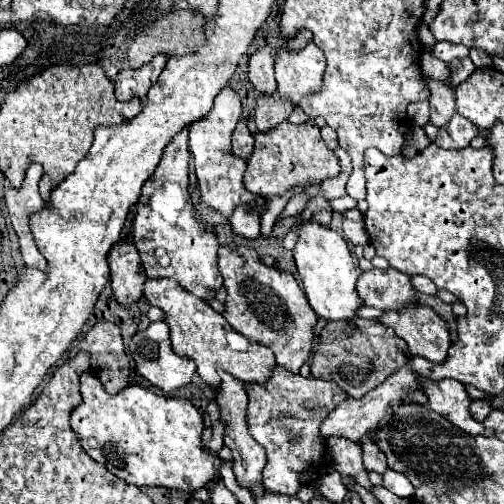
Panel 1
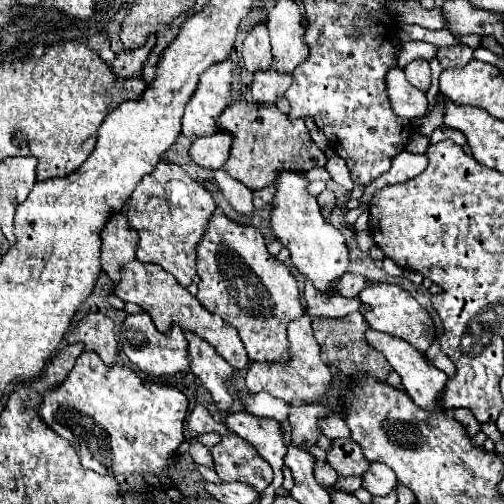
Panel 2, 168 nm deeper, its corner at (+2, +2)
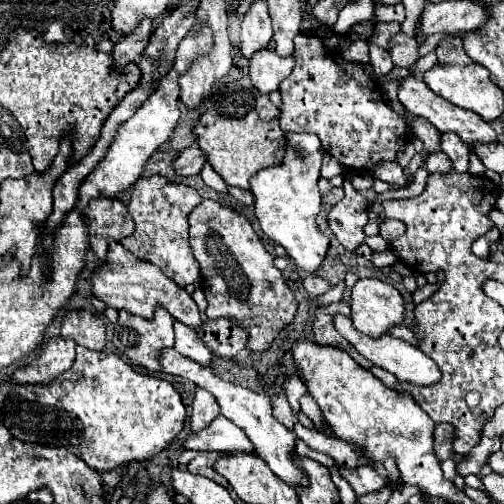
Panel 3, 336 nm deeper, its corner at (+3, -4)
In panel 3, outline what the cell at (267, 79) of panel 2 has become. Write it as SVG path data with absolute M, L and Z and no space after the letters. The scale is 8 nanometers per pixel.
M272 44L264 50L258 50L252 58L250 58L250 78L254 88L258 88L258 92L262 94L270 94L274 90L278 90L278 84L290 76L294 68L294 58L280 58Z

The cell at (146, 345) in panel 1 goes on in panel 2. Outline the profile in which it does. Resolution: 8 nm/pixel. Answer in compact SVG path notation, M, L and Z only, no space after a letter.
M129 314L121 326L119 332L119 344L123 348L123 352L127 354L127 358L139 366L147 376L175 376L179 372L191 372L191 356L189 356L189 348L187 348L187 340L185 334L181 330L177 330L177 326L173 326L171 334L165 336L163 332L159 332L151 320L149 314Z

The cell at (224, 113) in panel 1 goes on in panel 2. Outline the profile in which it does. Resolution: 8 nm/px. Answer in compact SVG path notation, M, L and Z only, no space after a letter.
M231 60L211 66L199 78L199 86L185 106L181 118L181 134L191 142L195 138L219 132L217 118L231 104Z

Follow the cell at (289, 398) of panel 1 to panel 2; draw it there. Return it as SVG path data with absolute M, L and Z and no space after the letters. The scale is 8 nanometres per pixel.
M307 314L293 320L287 326L287 338L291 342L291 354L293 354L291 362L287 362L287 364L275 364L275 362L271 362L271 364L267 364L267 362L255 364L253 362L247 368L247 376L245 376L247 390L253 392L253 394L269 392L275 398L285 400L287 404L321 400L327 394L329 386L331 386L331 372L329 372L327 364L319 356L319 344L315 342L315 336L313 336L313 330L311 330L311 320L309 320Z

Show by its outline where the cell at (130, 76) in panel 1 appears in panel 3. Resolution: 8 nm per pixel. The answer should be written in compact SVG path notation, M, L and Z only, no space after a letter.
M144 16L144 18L138 22L138 26L136 26L130 34L122 36L122 38L114 44L112 56L114 56L116 66L126 66L126 64L134 62L134 60L142 54L142 50L146 48L148 36L150 36L150 18Z

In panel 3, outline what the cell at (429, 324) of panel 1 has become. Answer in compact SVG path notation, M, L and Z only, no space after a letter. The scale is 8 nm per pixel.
M362 278L352 286L352 324L368 336L382 336L388 328L402 324L404 300L400 292L378 278Z

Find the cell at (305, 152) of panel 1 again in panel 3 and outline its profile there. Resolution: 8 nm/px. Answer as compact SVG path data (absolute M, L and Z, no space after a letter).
M232 80L226 86L224 82L218 82L204 98L202 110L204 112L192 128L192 134L210 166L226 184L250 188L250 176L282 160L282 148L286 146L286 140L282 138L282 130L278 126L276 106L258 90L246 88L240 80Z

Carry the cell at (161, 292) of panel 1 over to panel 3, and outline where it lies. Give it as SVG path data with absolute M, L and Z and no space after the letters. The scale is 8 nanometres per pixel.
M112 238L106 242L108 242L108 256L116 258L116 262L102 262L92 272L90 280L92 280L92 292L96 298L100 298L106 306L112 306L116 310L124 308L142 318L152 318L154 308L164 306L178 322L182 322L190 328L198 328L198 324L202 324L198 306L184 288L180 288L174 280L166 278L158 266L152 266L150 262L142 262L132 252L124 250L120 246L120 242L116 242Z

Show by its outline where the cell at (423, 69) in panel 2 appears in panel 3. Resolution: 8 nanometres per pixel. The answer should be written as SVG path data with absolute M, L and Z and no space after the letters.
M398 32L398 34L390 36L388 52L392 56L392 62L396 66L402 66L402 68L412 66L420 58L418 56L418 42L414 40L414 36L408 36L404 32Z

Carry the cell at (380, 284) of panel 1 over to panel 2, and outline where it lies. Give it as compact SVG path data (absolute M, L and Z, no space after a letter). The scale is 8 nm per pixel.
M347 272L347 274L343 274L343 282L339 282L339 294L347 296L347 298L355 298L355 296L359 296L359 292L361 292L365 286L369 286L369 284L371 284L369 278L365 278L365 276L361 276L361 274L351 274L351 272Z

